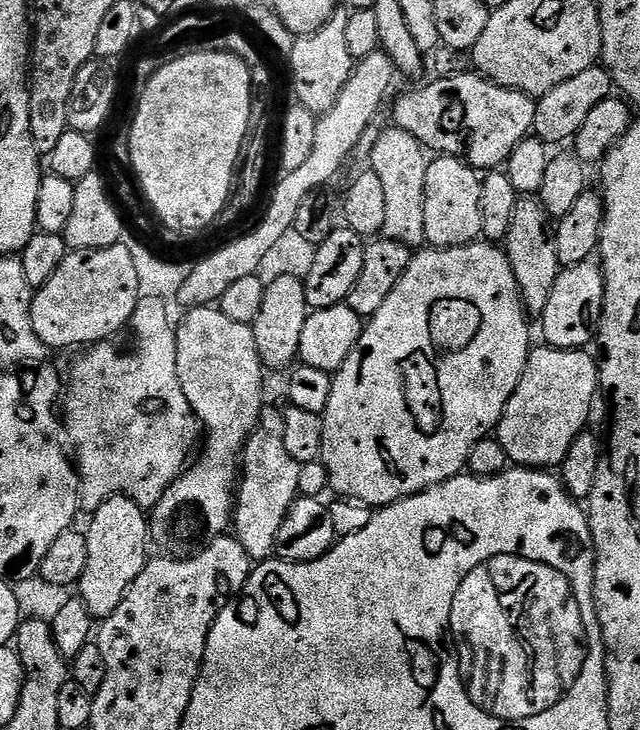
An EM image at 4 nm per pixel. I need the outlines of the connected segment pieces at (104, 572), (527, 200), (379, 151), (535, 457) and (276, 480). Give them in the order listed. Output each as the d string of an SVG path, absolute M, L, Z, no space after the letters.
M111 496L101 508L95 509L91 516L92 525L86 528L88 538L86 570L78 585L78 596L86 602L92 617L103 618L118 610L134 578L142 574L144 565L150 559L148 553L150 520L145 509L140 508L138 502L128 496Z
M521 195L517 199L514 218L510 218L510 230L502 242L502 247L510 258L510 266L520 283L520 296L524 299L525 309L532 314L542 314L546 310L546 302L554 290L554 282L562 266L558 262L553 221L535 195Z
M389 126L381 131L378 142L370 154L370 160L372 160L371 171L378 174L379 180L382 181L382 191L386 194L386 222L383 235L387 239L398 240L409 246L423 245L426 230L426 170L430 163L429 153L424 145L418 142L418 138L414 138L414 134L402 128Z
M536 346L529 351L518 390L514 390L510 402L506 402L506 410L494 433L513 465L559 469L566 454L570 454L570 446L574 446L574 438L589 427L592 403L600 388L600 365L597 357L590 353L588 350L551 346Z
M266 406L242 457L242 477L238 482L238 501L234 506L234 535L253 562L273 559L278 530L286 514L302 492L302 466L286 450L286 422L278 407Z

